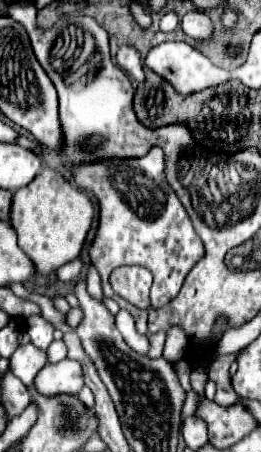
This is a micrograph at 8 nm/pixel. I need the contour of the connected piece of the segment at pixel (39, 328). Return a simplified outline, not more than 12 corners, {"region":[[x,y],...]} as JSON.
{"region":[[42,315],[26,319],[30,343],[46,351],[54,327]]}

